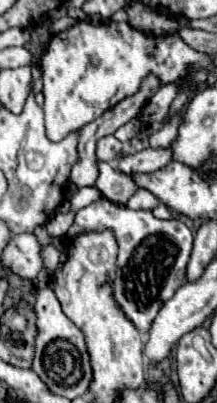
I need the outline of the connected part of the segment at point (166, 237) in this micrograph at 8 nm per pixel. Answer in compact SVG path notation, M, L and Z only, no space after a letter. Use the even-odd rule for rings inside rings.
M100 198L76 214L66 236L74 240L82 234L104 230L110 230L118 242L112 296L136 330L140 334L148 334L156 314L160 312L160 306L186 282L186 266L192 252L192 232L182 220L158 220L150 210L130 210L128 206L118 206L106 198Z

